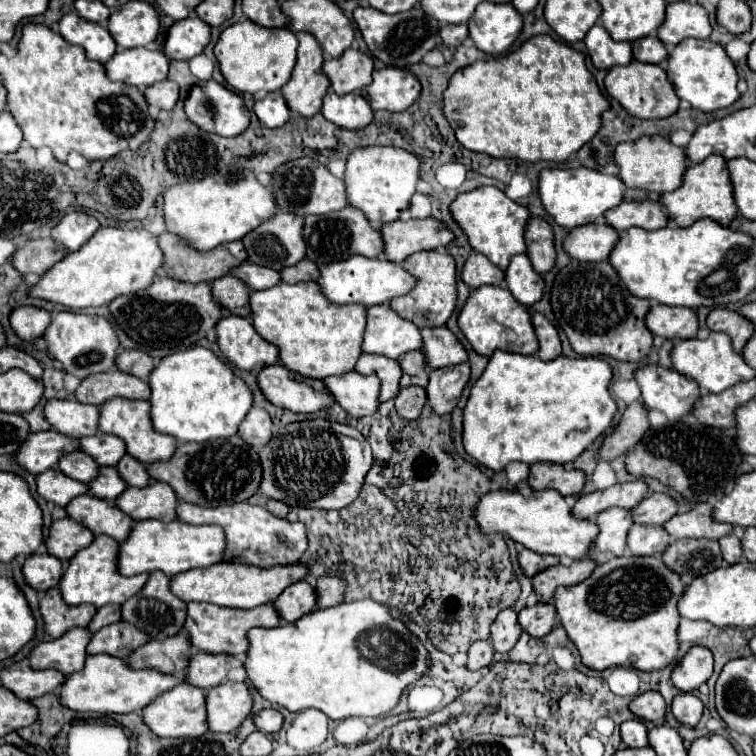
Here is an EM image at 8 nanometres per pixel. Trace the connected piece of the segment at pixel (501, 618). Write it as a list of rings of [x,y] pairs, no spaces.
[[[514,608],[502,610],[498,614],[498,618],[492,624],[492,646],[496,652],[508,652],[514,648],[514,644],[518,642],[518,638],[522,636],[522,626],[518,626],[518,614],[514,612]]]

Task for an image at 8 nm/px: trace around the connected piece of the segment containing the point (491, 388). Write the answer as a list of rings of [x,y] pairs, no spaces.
[[[496,350],[470,390],[464,408],[464,450],[482,466],[500,472],[510,462],[574,462],[600,438],[618,410],[608,394],[612,368],[602,358],[566,358],[544,362],[538,356]]]

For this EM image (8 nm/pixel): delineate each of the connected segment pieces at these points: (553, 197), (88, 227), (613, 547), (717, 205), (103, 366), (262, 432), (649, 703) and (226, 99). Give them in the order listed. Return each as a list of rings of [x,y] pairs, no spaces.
[[[546,168],[540,172],[540,198],[546,208],[554,216],[554,220],[566,230],[574,230],[578,226],[594,222],[598,216],[604,216],[606,210],[624,202],[626,184],[618,176],[602,174],[592,168]]]
[[[82,212],[66,214],[58,226],[52,228],[52,238],[66,250],[76,252],[84,242],[88,242],[94,232],[100,228],[100,222],[94,216]]]
[[[608,508],[596,516],[596,524],[600,528],[594,546],[590,548],[590,558],[594,560],[598,552],[612,552],[614,556],[622,556],[626,550],[626,534],[632,520],[632,510],[626,508]]]
[[[714,154],[700,164],[688,166],[684,184],[674,192],[662,194],[662,204],[666,208],[666,214],[676,226],[690,226],[700,218],[712,218],[722,226],[728,226],[738,214],[738,208],[734,202],[734,186],[730,182],[726,158],[718,158],[718,154]]]
[[[56,312],[44,338],[48,342],[50,356],[60,360],[64,370],[78,378],[86,378],[90,374],[106,372],[108,368],[114,368],[116,354],[120,348],[118,334],[116,334],[114,326],[104,316],[96,316],[96,314]]]
[[[252,408],[244,418],[244,422],[240,424],[240,432],[242,432],[242,438],[250,446],[254,446],[254,450],[260,450],[262,446],[266,446],[266,442],[270,442],[270,436],[272,436],[270,414],[262,408]]]
[[[644,692],[638,694],[632,702],[630,702],[630,710],[632,714],[636,714],[640,720],[648,720],[648,722],[660,722],[664,720],[664,712],[666,712],[666,702],[658,692]]]
[[[208,80],[192,86],[188,98],[184,100],[184,112],[190,118],[190,122],[194,122],[200,130],[206,130],[218,136],[238,136],[250,124],[250,112],[246,110],[242,96],[224,88],[216,80]]]

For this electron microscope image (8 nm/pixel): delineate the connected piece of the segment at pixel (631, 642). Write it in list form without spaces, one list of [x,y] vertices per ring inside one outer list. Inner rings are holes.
[[[622,556],[598,566],[584,582],[558,586],[554,606],[582,662],[592,670],[630,666],[662,670],[678,654],[678,600],[686,584],[656,556]]]

